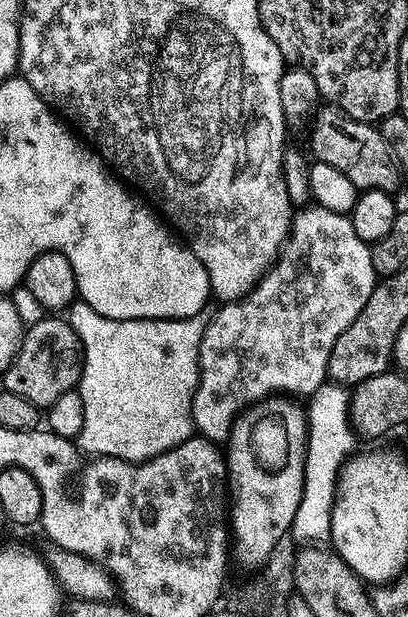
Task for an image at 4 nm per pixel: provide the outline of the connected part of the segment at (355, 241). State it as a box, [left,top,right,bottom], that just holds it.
[193,205,379,445]

